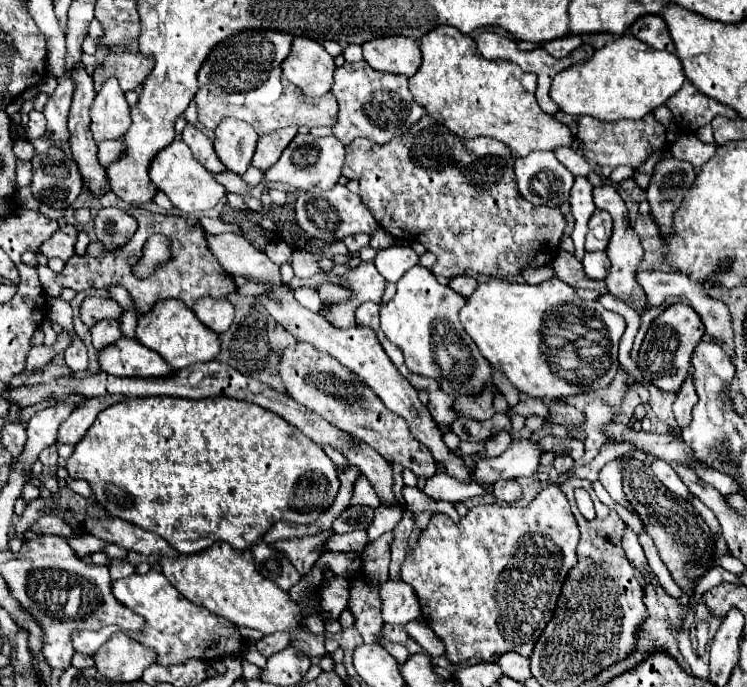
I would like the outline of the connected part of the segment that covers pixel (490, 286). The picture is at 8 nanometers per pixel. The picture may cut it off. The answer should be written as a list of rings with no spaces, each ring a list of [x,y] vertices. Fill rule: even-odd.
[[[559,277],[539,285],[507,283],[499,279],[481,283],[459,311],[459,321],[477,343],[481,355],[529,397],[565,399],[597,391],[607,387],[619,369],[617,347],[625,331],[625,319],[607,311],[599,301],[579,299]],[[553,307],[577,307],[577,311],[585,311],[589,335],[579,337],[557,323],[549,323],[545,315]]]

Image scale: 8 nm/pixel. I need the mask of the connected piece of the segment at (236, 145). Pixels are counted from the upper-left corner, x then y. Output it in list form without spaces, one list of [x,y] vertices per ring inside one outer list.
[[[223,119],[215,129],[215,153],[219,161],[233,173],[243,175],[255,153],[257,133],[249,123],[237,119]]]

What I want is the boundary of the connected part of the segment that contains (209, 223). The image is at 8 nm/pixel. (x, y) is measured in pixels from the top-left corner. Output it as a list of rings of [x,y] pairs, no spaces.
[[[201,217],[200,224],[204,231],[210,235],[218,235],[222,233],[239,233],[239,227],[234,224],[230,224],[218,219],[212,219],[209,217]]]

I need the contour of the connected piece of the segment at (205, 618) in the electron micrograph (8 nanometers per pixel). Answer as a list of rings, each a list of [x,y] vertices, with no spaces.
[[[149,569],[143,575],[133,573],[125,579],[113,581],[111,593],[119,603],[145,617],[145,629],[130,631],[130,637],[157,653],[157,665],[171,667],[185,663],[187,659],[215,661],[221,657],[237,657],[245,647],[245,639],[237,625],[217,617],[205,607],[185,601],[185,597],[157,569]]]

